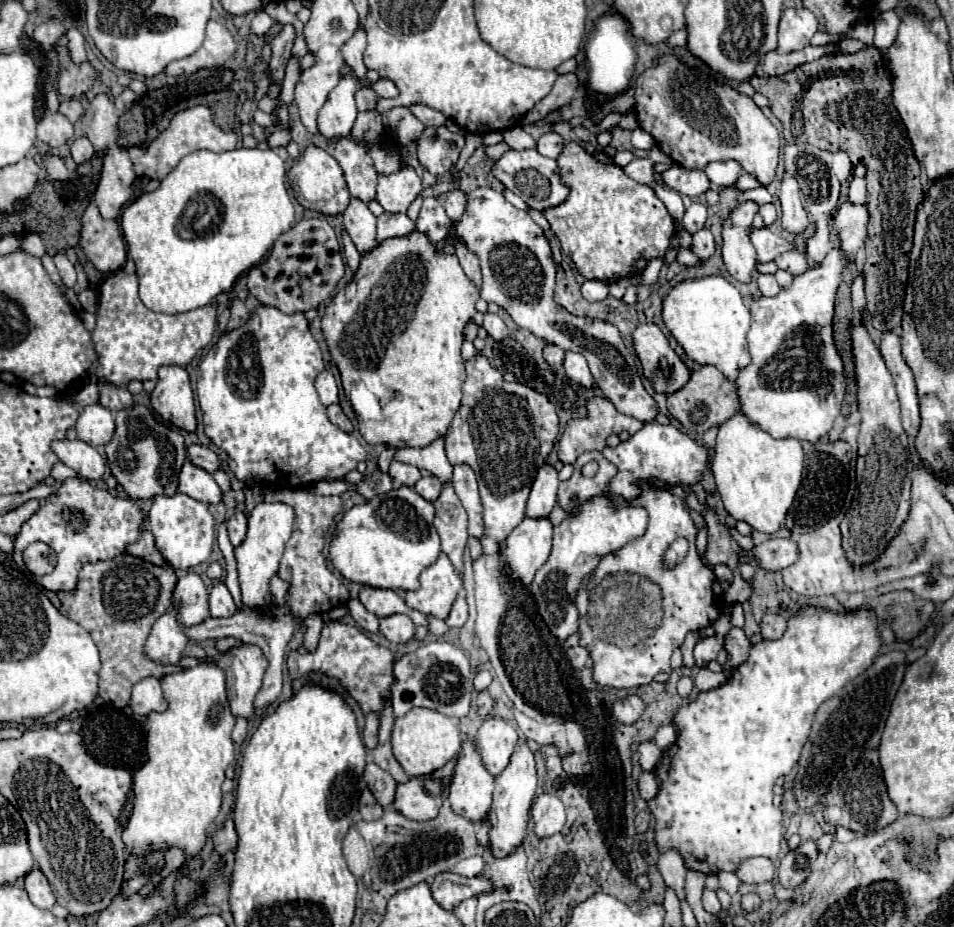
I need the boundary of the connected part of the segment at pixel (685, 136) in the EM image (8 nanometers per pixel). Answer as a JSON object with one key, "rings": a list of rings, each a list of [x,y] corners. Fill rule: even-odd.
{"rings":[[[662,54],[656,66],[648,68],[638,76],[634,98],[636,98],[636,118],[640,128],[652,134],[660,150],[672,156],[676,164],[690,170],[704,170],[706,164],[716,160],[736,160],[742,164],[746,172],[754,174],[762,182],[762,186],[768,186],[772,182],[778,166],[780,136],[778,136],[778,130],[762,114],[762,110],[752,102],[750,96],[740,94],[732,86],[714,82],[710,76],[688,68],[674,54]]]}

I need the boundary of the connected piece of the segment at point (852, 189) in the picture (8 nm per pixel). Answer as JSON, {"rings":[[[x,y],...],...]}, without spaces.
{"rings":[[[854,177],[849,185],[848,201],[856,205],[862,205],[866,201],[865,178]]]}

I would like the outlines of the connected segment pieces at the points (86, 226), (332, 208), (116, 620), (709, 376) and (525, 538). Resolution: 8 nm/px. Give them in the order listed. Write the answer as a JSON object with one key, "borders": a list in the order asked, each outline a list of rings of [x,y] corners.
{"borders":[[[[92,202],[82,214],[82,234],[74,248],[80,262],[90,260],[100,274],[112,274],[126,262],[126,244],[116,220],[104,220]]],[[[306,146],[306,150],[300,154],[298,160],[292,162],[292,168],[288,170],[288,184],[292,190],[292,196],[308,210],[316,210],[320,214],[342,214],[350,202],[350,192],[342,174],[340,164],[322,148],[318,146]]],[[[124,554],[116,560],[100,560],[96,564],[84,564],[80,574],[78,574],[78,584],[76,584],[76,590],[74,592],[56,592],[58,598],[60,598],[60,612],[64,616],[68,616],[70,620],[78,622],[82,628],[88,630],[88,634],[92,636],[96,648],[100,648],[100,662],[102,662],[102,668],[98,672],[98,686],[100,686],[100,696],[118,706],[118,708],[126,708],[128,702],[130,702],[130,692],[132,692],[132,686],[136,682],[140,682],[142,678],[148,678],[148,676],[156,676],[156,678],[162,678],[170,672],[178,672],[178,664],[158,664],[154,660],[150,660],[146,654],[144,654],[144,642],[150,634],[150,628],[152,624],[156,622],[156,618],[160,614],[164,614],[170,604],[172,604],[172,592],[174,592],[174,586],[176,586],[176,572],[174,568],[170,566],[156,566],[156,564],[150,564],[142,558],[136,558],[136,564],[134,564],[134,558]]],[[[702,366],[700,370],[692,372],[690,380],[686,382],[684,388],[668,396],[668,410],[670,414],[692,434],[704,434],[712,426],[720,426],[726,420],[732,418],[740,408],[738,396],[736,396],[736,386],[734,382],[726,380],[722,372],[714,366]]],[[[526,516],[506,538],[506,548],[500,554],[500,570],[528,586],[550,554],[552,530],[550,518]]]]}

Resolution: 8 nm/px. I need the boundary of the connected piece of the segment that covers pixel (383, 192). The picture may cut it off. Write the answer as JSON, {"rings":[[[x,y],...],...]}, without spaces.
{"rings":[[[404,166],[396,174],[378,176],[378,190],[376,200],[386,212],[406,212],[414,198],[422,192],[422,182],[418,174]]]}

